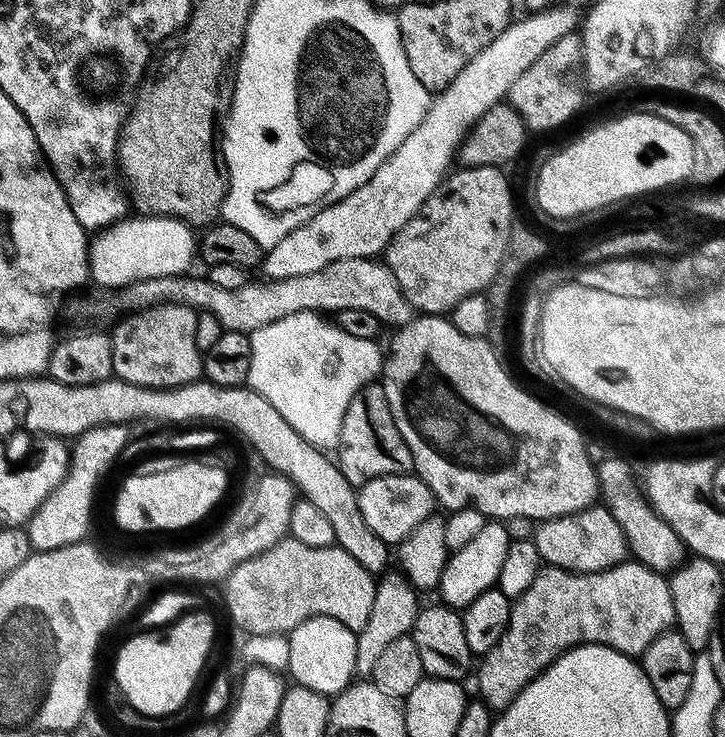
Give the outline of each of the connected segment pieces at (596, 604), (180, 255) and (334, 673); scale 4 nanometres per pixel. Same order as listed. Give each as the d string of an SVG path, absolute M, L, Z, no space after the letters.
M625 562L601 572L568 572L565 568L545 567L536 575L534 582L530 582L530 590L515 597L500 640L479 661L474 672L474 681L480 687L479 699L493 713L499 714L511 706L531 680L542 675L568 649L579 648L582 644L600 644L603 648L621 652L623 656L640 658L650 642L669 631L675 622L676 603L667 579L645 564Z
M127 216L111 227L98 232L89 243L88 269L91 281L97 287L107 290L121 288L130 282L144 281L146 278L168 277L185 275L184 271L198 256L198 236L193 225L185 220L177 220L170 216Z
M311 616L287 633L286 646L290 650L290 662L286 672L295 683L310 690L318 690L329 698L335 697L353 683L356 666L356 637L338 618Z

